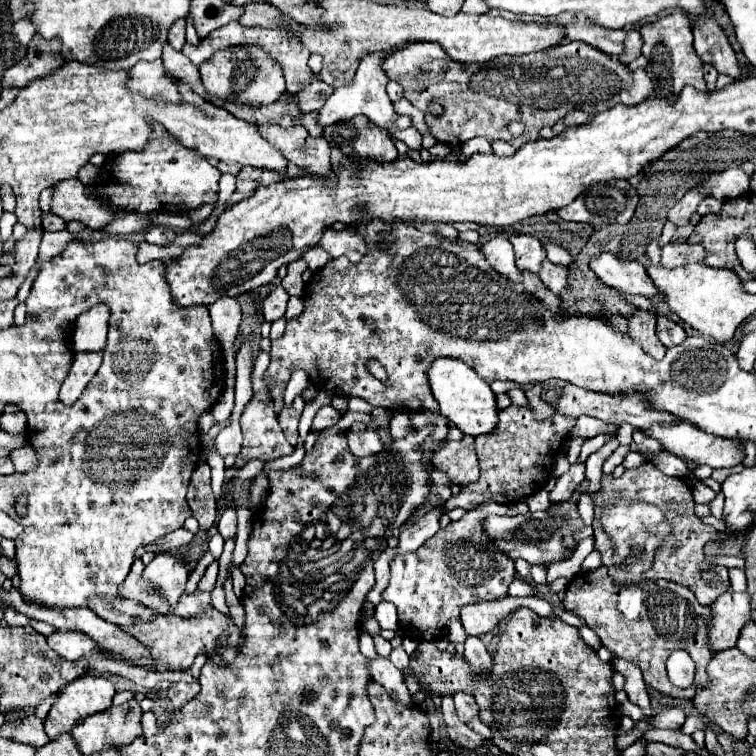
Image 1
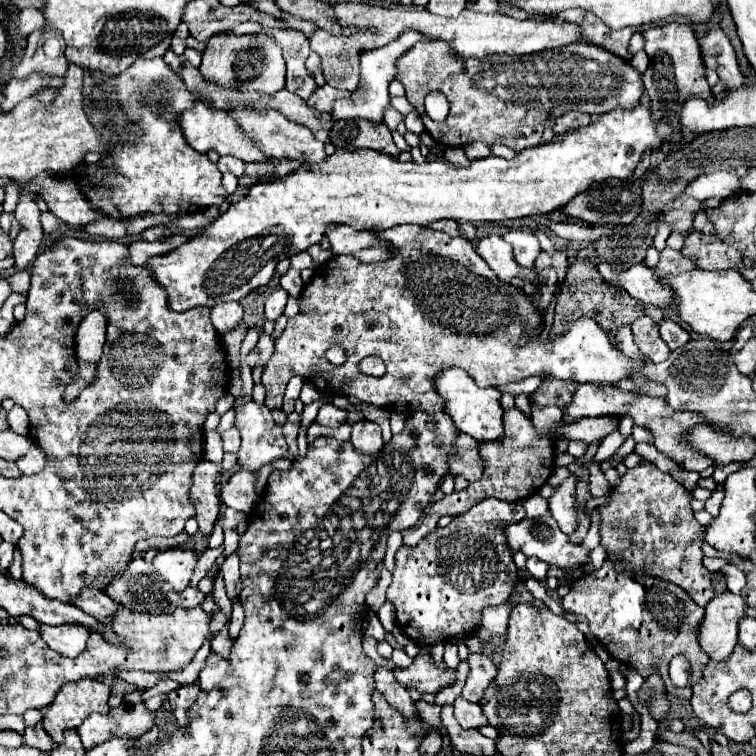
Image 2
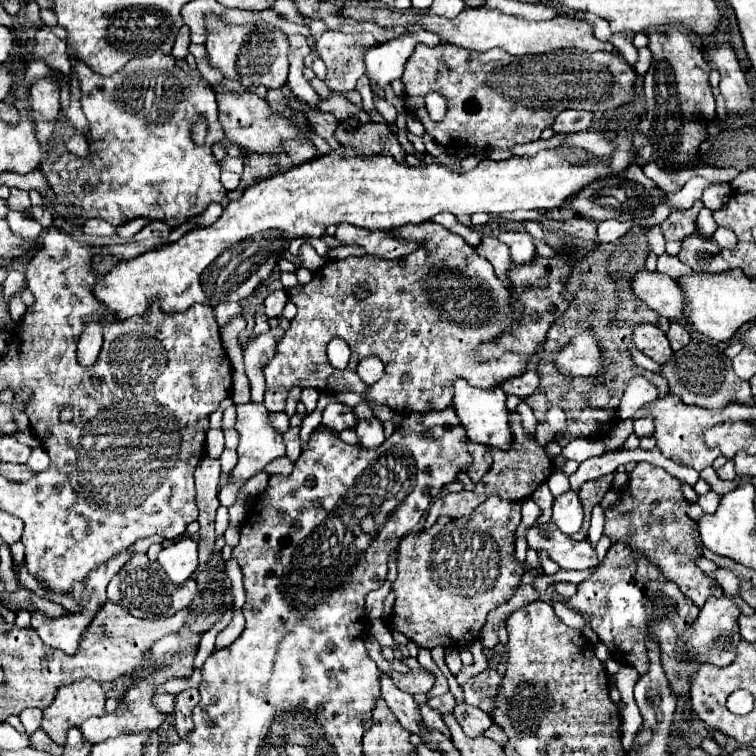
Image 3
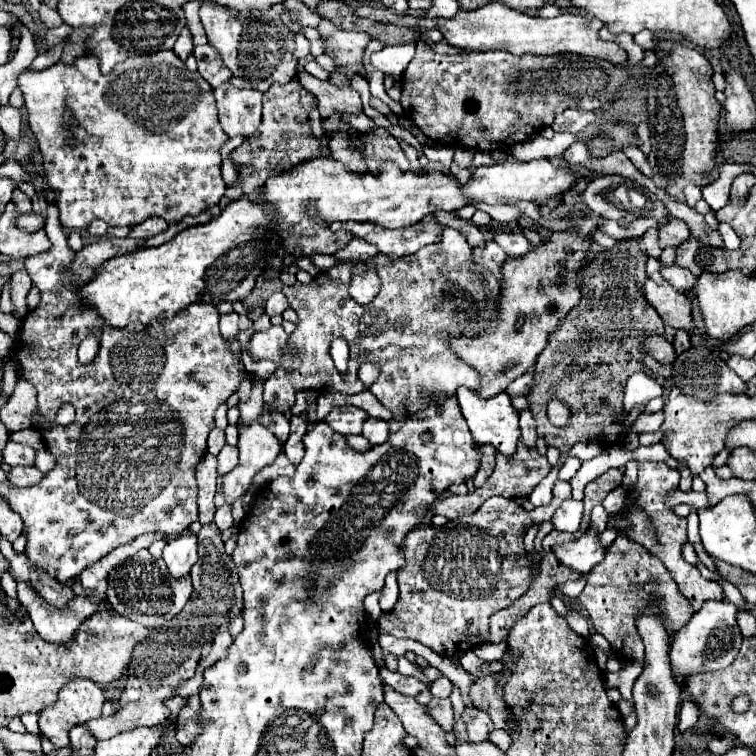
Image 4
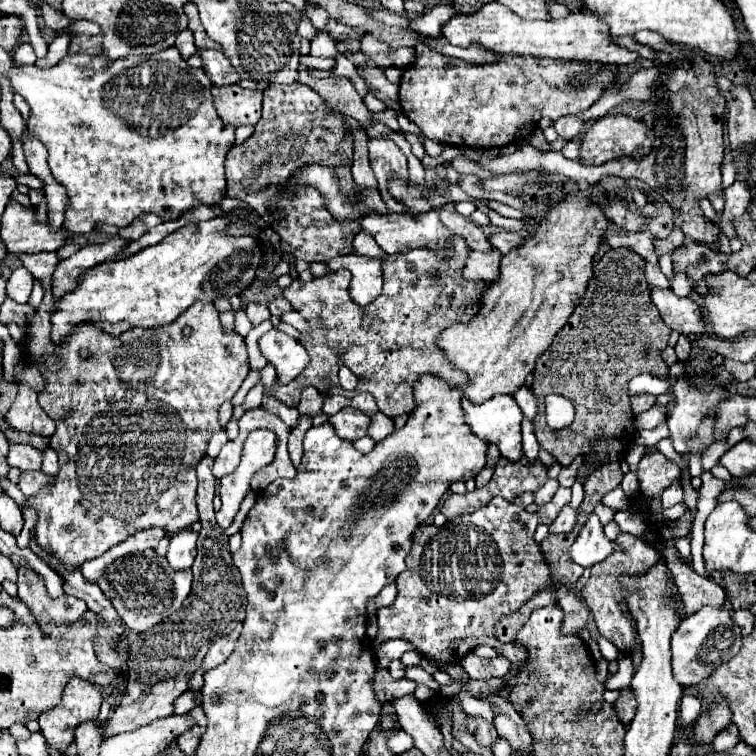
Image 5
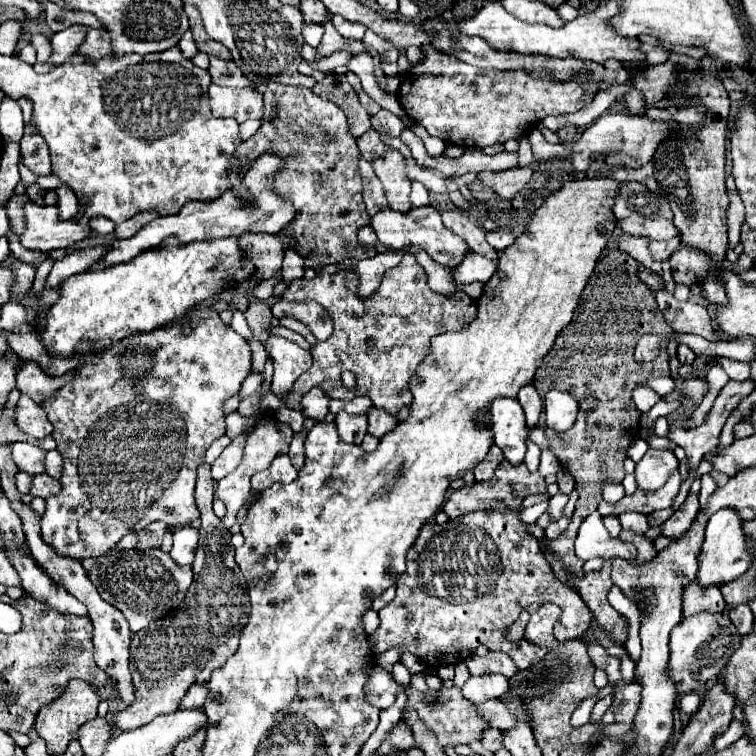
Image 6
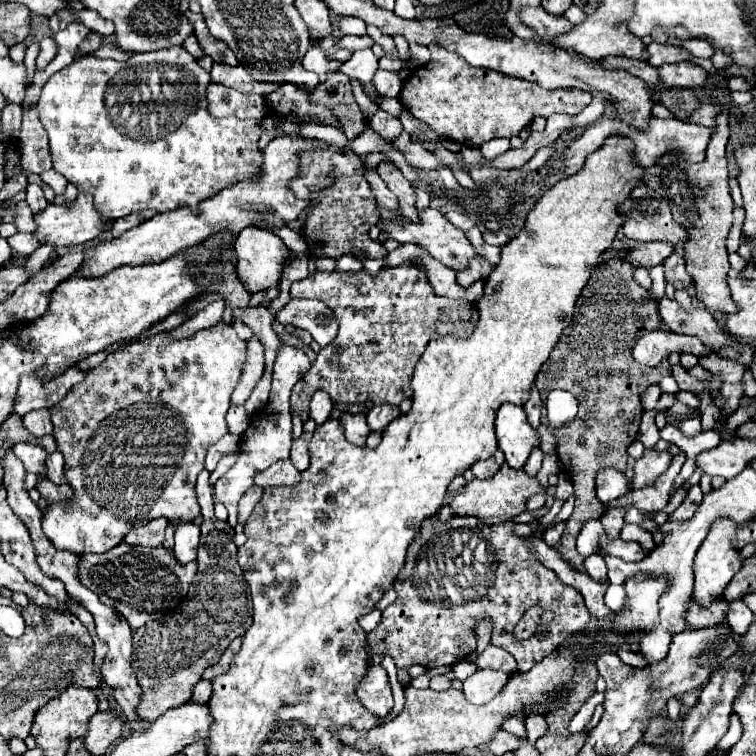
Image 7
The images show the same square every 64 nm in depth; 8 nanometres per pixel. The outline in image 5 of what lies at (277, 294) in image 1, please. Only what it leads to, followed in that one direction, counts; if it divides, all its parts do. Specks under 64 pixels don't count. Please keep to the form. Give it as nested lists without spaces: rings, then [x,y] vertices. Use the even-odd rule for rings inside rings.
[[[278,296],[278,298],[274,298],[270,304],[268,304],[268,308],[270,308],[270,312],[272,312],[272,316],[282,316],[284,312],[290,312],[290,310],[294,310],[292,308],[292,304],[288,304],[288,300],[284,300],[284,296]]]

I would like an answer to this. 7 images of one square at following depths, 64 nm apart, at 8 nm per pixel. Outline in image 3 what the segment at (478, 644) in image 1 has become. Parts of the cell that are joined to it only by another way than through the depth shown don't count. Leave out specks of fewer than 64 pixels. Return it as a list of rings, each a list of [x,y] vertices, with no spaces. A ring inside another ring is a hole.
[[[488,668],[464,684],[464,700],[470,706],[476,706],[476,708],[492,714],[494,698],[498,696],[500,682],[502,682],[502,678],[494,670]]]

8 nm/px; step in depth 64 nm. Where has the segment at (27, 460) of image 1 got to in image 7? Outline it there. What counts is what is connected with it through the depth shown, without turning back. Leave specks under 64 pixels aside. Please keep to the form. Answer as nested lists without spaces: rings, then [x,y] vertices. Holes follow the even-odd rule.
[[[52,452],[48,454],[48,460],[46,460],[46,474],[48,478],[54,482],[54,484],[66,484],[66,478],[64,478],[64,456],[60,456],[60,452]]]

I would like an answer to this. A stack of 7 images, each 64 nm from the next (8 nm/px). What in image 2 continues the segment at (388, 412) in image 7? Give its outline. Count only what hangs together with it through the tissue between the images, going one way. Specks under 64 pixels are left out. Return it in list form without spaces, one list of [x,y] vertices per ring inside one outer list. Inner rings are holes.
[[[360,420],[360,422],[356,422],[352,426],[352,438],[350,438],[350,442],[354,444],[356,450],[360,450],[364,454],[378,452],[384,446],[380,426],[374,424],[374,422],[368,422],[368,420]]]

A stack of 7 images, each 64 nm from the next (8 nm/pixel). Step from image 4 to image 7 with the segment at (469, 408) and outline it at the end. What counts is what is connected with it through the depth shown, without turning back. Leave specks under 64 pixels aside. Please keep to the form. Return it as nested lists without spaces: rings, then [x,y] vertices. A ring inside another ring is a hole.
[[[502,404],[496,414],[498,448],[504,452],[508,466],[524,468],[530,452],[540,446],[538,432],[530,426],[522,406]]]

